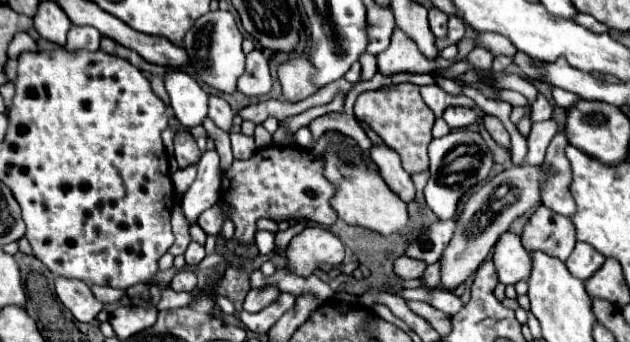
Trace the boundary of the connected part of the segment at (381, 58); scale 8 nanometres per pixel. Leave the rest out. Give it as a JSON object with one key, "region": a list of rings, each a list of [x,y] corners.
{"region":[[[394,28],[390,46],[378,54],[378,70],[386,76],[396,72],[432,72],[432,70],[444,70],[450,68],[454,60],[430,60],[422,56],[414,40],[404,34],[400,28]]]}

